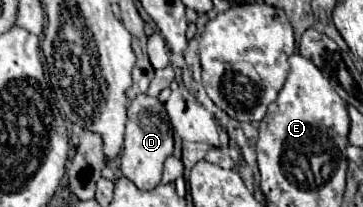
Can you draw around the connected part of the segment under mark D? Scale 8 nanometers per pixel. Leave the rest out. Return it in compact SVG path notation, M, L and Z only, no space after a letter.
M143 95L129 103L127 107L127 127L125 127L125 143L121 155L121 171L127 179L131 179L137 189L151 191L161 183L161 171L165 159L173 153L173 129L167 121L163 103L155 97Z

